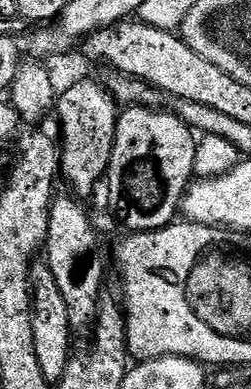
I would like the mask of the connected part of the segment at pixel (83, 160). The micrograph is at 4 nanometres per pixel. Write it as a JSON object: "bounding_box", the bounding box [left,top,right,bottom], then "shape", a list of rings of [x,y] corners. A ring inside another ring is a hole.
{"bounding_box":[57,78,121,196],"shape":[[[83,78],[75,82],[67,91],[57,98],[57,115],[59,126],[63,129],[61,138],[61,174],[79,196],[91,194],[95,185],[104,181],[107,165],[115,147],[115,129],[119,123],[121,110],[111,97],[102,81],[90,82]]]}

